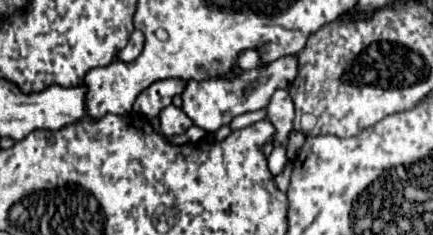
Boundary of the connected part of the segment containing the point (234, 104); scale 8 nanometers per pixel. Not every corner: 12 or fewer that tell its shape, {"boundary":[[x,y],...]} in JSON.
{"boundary":[[246,50],[242,76],[188,80],[182,110],[206,134],[266,108],[288,88],[298,58],[260,66]]}

